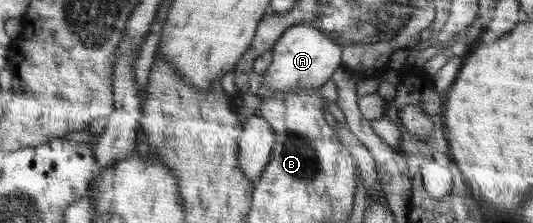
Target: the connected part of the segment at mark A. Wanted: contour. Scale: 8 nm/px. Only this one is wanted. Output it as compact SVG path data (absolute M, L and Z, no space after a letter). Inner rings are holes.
M300 22L289 27L273 45L272 62L265 73L260 75L261 82L270 87L270 94L294 92L308 88L320 88L331 79L332 74L341 67L342 48L329 36L323 34L312 24Z

